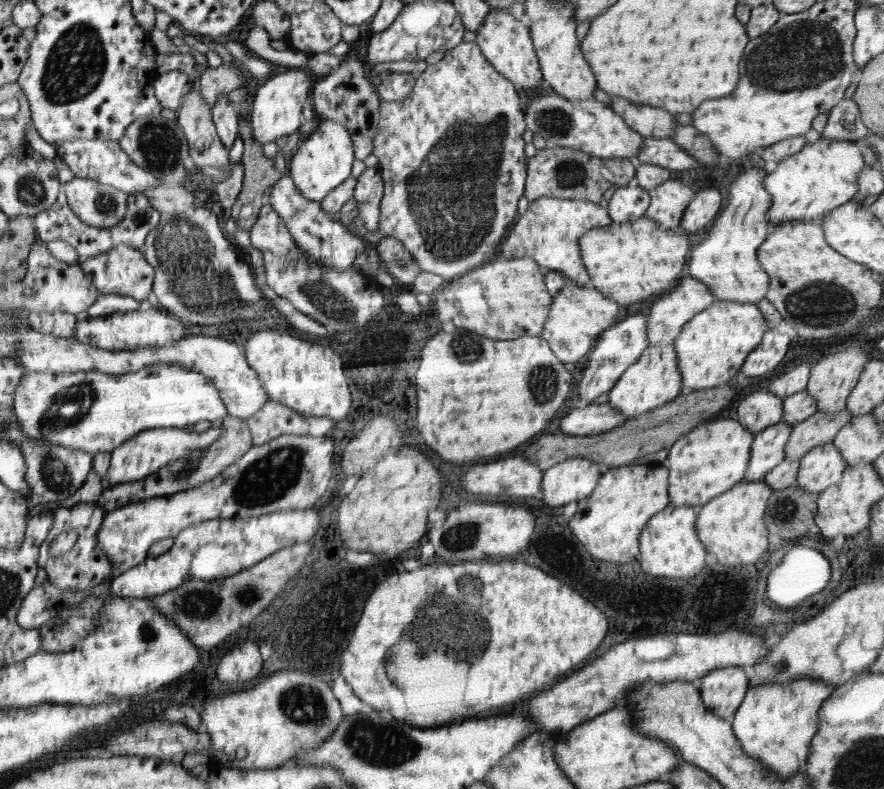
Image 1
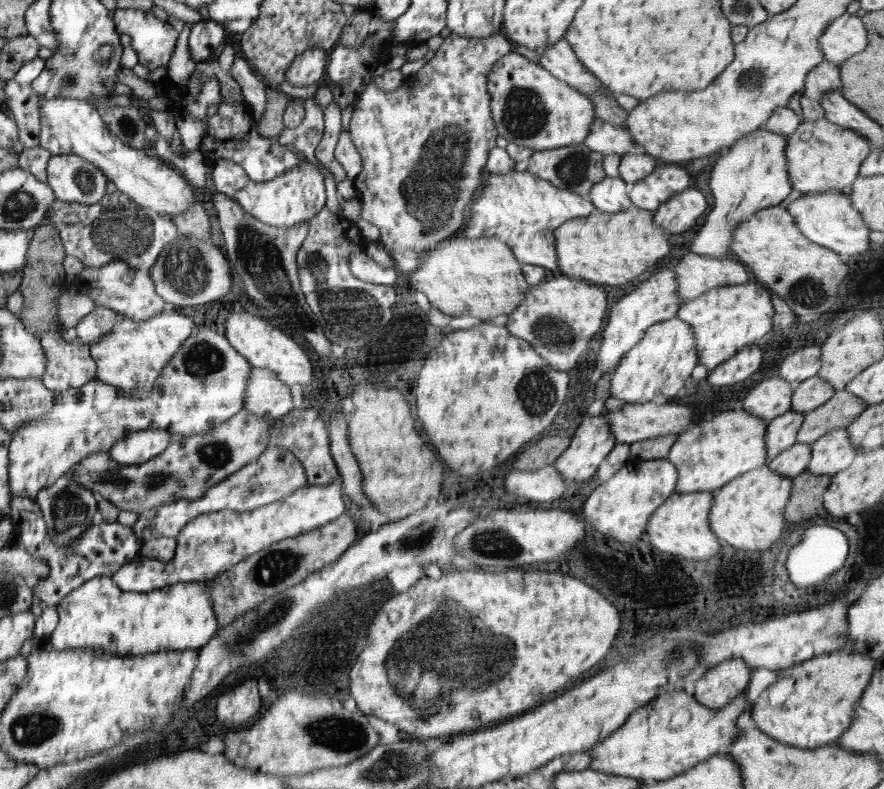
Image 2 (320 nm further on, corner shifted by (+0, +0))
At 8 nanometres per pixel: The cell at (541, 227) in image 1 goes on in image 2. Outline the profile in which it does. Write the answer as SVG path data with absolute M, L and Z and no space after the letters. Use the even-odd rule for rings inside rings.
M514 169L508 174L486 172L481 189L469 204L467 223L461 235L468 238L494 237L507 244L521 264L558 269L554 230L571 218L585 217L596 211L586 196L555 187L535 174Z

